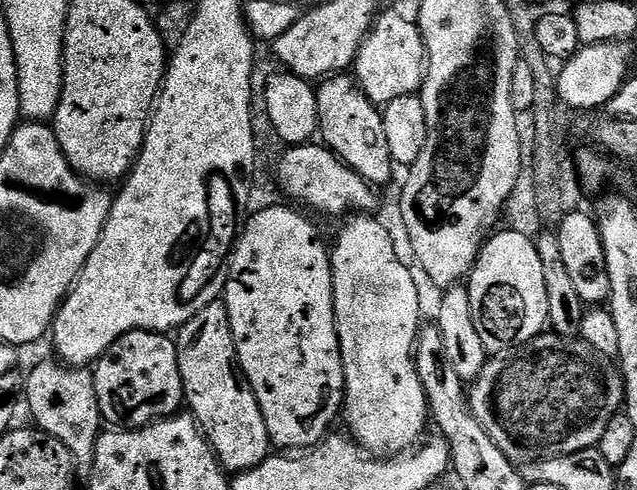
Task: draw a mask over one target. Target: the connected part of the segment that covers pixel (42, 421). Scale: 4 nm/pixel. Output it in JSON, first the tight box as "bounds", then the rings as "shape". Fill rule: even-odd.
{"bounds":[23,360,103,470],"shape":[[[41,360],[30,370],[29,376],[27,372],[23,380],[23,400],[29,403],[32,423],[42,432],[59,438],[59,442],[67,446],[70,457],[76,463],[78,460],[85,470],[92,469],[93,448],[103,431],[93,373],[85,366],[70,366],[53,360]]]}

